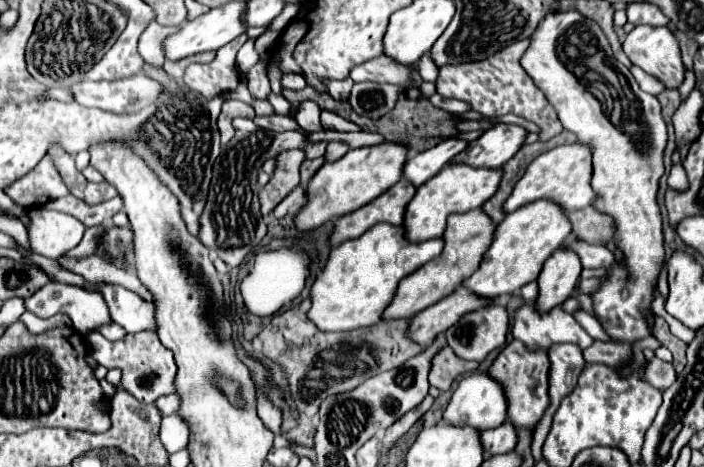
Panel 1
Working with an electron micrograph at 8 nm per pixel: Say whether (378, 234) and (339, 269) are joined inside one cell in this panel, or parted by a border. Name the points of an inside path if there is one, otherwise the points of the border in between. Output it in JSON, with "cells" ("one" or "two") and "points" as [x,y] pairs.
{"cells":"one","points":[[352,255],[338,261]]}

